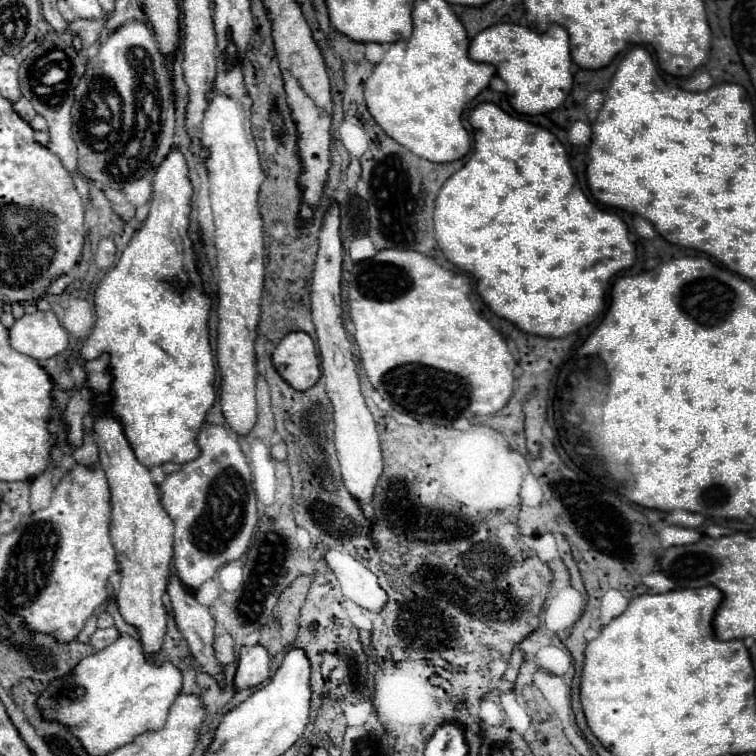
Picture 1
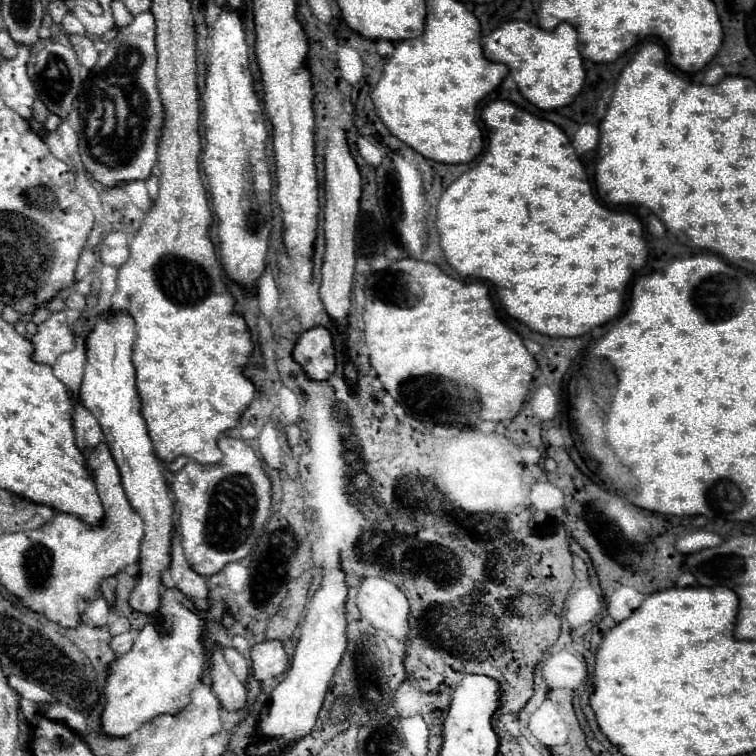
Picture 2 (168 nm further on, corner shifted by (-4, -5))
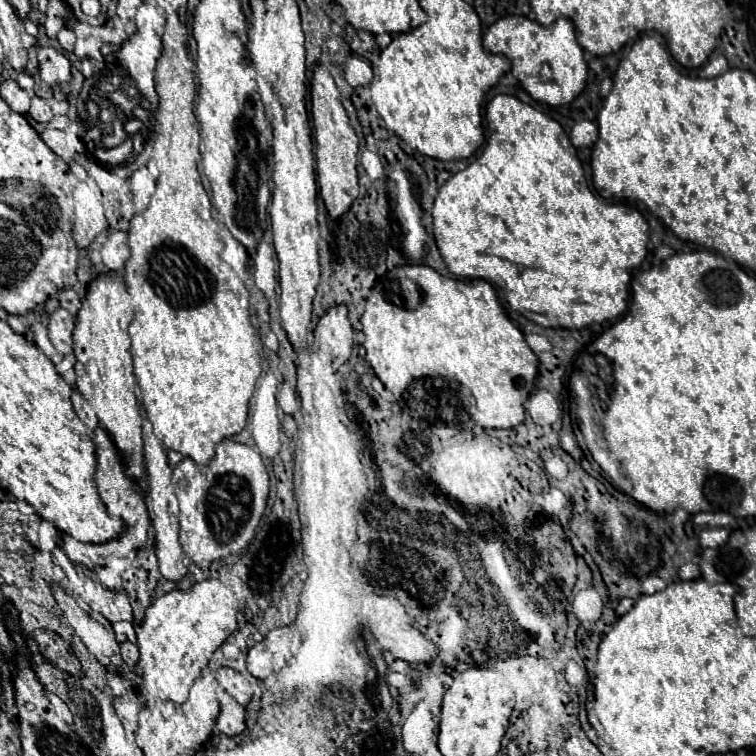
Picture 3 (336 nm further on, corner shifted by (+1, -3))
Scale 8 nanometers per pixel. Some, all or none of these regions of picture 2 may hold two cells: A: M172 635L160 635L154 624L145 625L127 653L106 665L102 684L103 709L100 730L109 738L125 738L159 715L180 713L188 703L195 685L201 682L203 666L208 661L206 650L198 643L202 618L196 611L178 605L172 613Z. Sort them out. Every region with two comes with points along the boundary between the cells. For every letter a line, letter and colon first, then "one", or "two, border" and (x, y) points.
A: one

